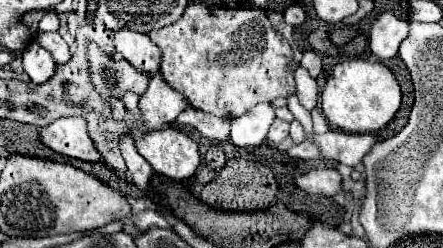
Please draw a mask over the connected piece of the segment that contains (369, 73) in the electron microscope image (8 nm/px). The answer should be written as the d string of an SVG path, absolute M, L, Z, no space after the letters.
M348 58L334 66L332 76L328 78L322 90L320 106L332 128L340 128L344 132L354 134L366 134L386 126L398 112L400 100L402 94L398 80L388 66L362 58Z

